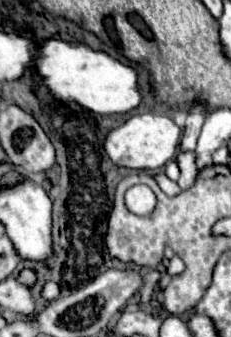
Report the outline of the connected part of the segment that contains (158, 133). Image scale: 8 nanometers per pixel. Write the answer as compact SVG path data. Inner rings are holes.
M143 113L133 115L127 123L121 127L109 131L105 141L105 151L111 157L111 161L119 167L131 167L131 169L159 169L167 161L171 161L177 153L179 141L181 141L181 129L173 119L161 113Z

